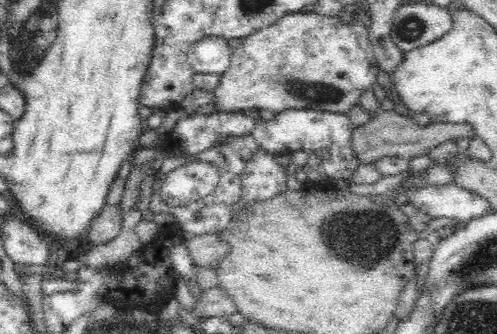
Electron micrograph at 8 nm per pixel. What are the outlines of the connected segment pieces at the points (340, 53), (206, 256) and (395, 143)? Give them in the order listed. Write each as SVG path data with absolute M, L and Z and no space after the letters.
M314 12L284 16L277 23L246 36L242 45L232 49L230 66L220 75L218 86L211 90L213 103L220 112L270 110L278 113L294 108L347 113L359 104L362 92L376 82L380 70L368 40L368 31L364 16L354 16L346 24L338 16L323 16Z
M216 233L193 236L186 240L185 248L197 267L202 268L215 268L215 264L230 252L230 247Z
M377 102L377 112L373 119L366 122L364 126L353 127L350 134L349 141L352 145L352 151L361 164L376 162L380 158L392 155L411 159L414 156L427 154L429 149L442 144L442 142L457 138L473 139L475 137L474 127L468 123L454 124L432 120L431 123L420 126L412 118L410 119L393 110L383 109L381 103Z

